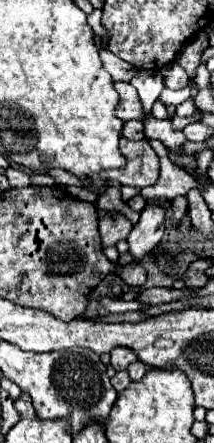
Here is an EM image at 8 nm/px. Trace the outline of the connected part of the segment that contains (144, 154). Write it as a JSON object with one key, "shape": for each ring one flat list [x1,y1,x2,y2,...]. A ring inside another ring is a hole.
{"shape":[[120,138,120,152,126,156,126,166,118,170,106,170,100,172,94,178,108,178,108,180,118,180,122,186,132,186,142,190,144,186,154,186,160,178,160,162,156,152,152,150,150,142,144,140,128,140]]}

